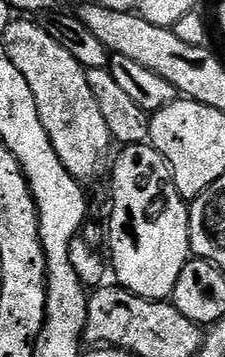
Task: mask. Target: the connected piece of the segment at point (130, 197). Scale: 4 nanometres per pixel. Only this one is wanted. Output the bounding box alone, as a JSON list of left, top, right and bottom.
[108,144,192,302]

